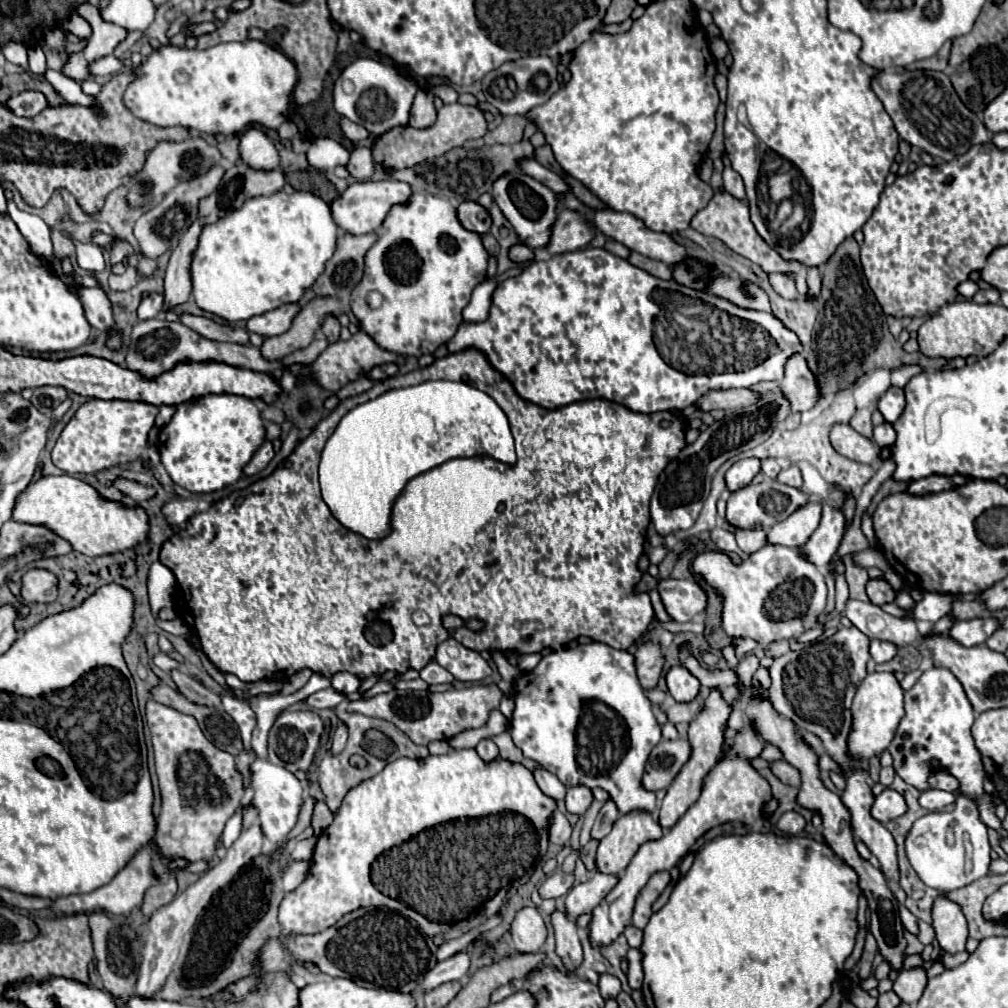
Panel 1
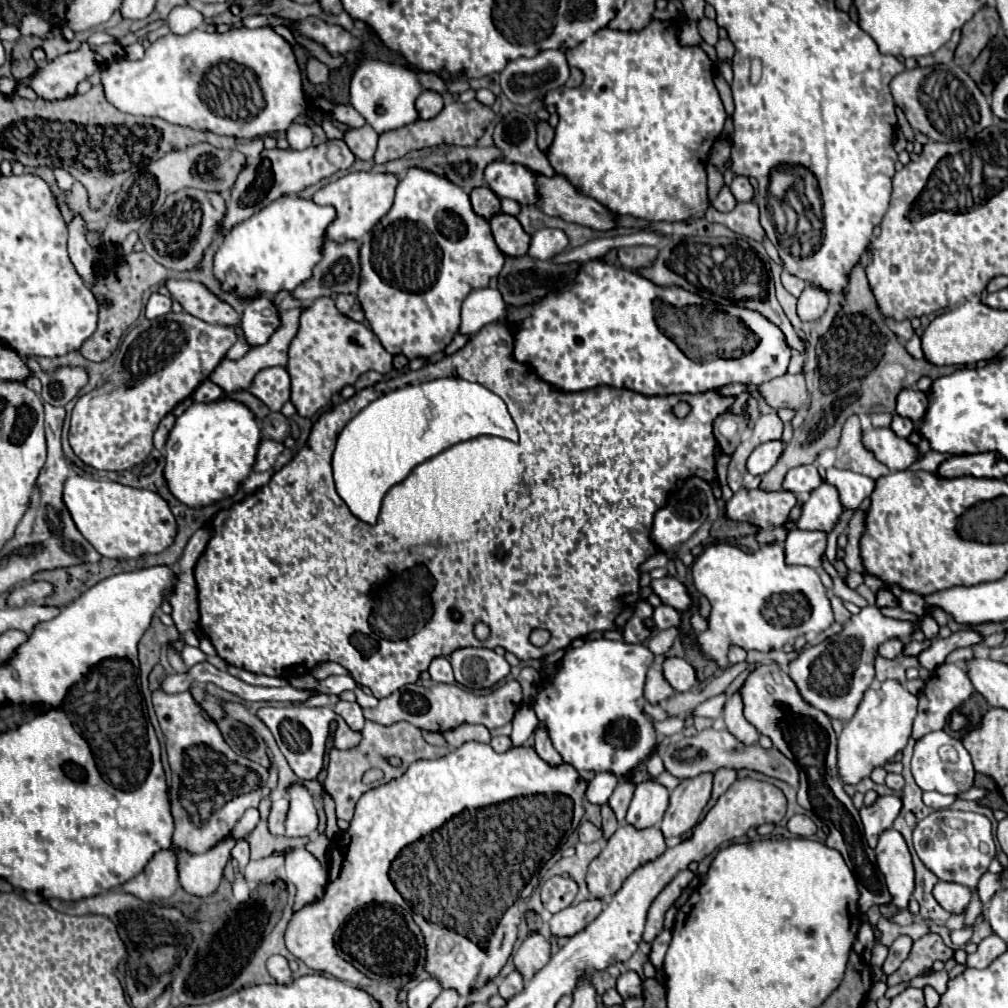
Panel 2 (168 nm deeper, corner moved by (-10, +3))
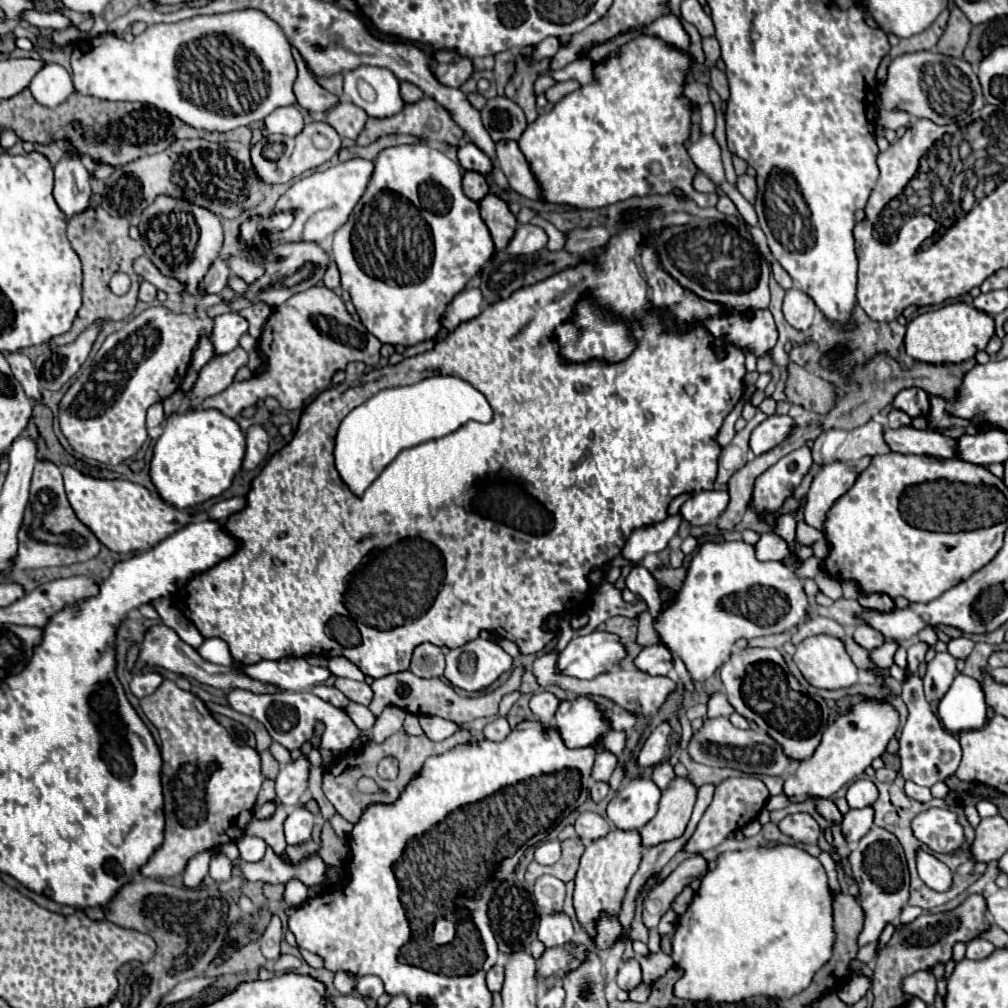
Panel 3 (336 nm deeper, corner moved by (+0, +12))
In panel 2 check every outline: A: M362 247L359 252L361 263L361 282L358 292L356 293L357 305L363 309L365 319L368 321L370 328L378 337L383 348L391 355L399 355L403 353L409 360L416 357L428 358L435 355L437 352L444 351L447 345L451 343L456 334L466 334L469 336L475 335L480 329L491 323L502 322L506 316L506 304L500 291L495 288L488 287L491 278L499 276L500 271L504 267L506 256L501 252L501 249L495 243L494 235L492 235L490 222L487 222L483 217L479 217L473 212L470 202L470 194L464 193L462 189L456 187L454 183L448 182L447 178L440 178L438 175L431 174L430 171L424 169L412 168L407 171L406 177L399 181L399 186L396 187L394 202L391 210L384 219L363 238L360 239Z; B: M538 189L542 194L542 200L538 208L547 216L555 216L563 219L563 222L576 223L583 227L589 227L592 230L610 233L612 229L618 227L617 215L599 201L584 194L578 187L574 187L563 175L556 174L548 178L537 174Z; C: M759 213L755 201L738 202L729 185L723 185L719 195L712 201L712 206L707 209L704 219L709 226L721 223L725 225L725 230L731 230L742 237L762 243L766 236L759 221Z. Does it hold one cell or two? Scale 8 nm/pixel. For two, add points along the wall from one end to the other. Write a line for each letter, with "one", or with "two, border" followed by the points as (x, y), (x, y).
A: two, border (487, 286), (474, 289), (462, 301), (460, 326), (458, 328), (460, 332)
B: one
C: two, border (738, 202), (727, 211), (717, 210), (711, 206)

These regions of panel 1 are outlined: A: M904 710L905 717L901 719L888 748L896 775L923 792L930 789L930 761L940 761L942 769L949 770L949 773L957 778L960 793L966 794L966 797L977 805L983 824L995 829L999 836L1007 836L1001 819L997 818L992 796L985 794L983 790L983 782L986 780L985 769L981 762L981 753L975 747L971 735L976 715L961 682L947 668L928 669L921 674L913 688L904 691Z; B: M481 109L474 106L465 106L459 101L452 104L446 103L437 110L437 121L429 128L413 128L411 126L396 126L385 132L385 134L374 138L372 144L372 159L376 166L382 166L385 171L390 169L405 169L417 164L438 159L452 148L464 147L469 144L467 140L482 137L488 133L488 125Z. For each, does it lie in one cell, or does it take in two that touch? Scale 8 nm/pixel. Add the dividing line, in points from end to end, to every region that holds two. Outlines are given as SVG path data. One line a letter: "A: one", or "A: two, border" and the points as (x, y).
A: one
B: one

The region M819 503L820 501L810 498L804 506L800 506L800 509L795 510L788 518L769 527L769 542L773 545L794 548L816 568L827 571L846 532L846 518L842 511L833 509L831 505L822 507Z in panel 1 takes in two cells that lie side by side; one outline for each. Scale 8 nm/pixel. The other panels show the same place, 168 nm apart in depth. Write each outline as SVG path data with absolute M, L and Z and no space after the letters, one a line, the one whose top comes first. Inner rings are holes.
M810 498L804 506L795 510L777 525L769 527L769 542L796 549L809 541L809 536L819 527L822 517L820 501Z
M825 505L819 527L809 536L809 541L796 550L816 568L827 571L846 532L845 521L842 511Z

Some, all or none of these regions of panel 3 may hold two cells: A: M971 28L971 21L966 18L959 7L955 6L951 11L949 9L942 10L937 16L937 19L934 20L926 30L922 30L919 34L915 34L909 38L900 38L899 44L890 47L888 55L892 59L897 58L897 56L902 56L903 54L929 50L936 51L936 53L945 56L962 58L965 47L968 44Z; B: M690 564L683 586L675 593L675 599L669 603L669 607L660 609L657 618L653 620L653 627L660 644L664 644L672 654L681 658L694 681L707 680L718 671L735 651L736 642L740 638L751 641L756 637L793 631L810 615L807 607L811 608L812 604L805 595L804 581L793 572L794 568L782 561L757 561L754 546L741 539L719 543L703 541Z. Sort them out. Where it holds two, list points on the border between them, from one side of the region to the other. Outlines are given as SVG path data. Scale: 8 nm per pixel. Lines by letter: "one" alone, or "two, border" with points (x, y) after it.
A: two, border (950, 11), (944, 30), (935, 44), (936, 50)
B: one

